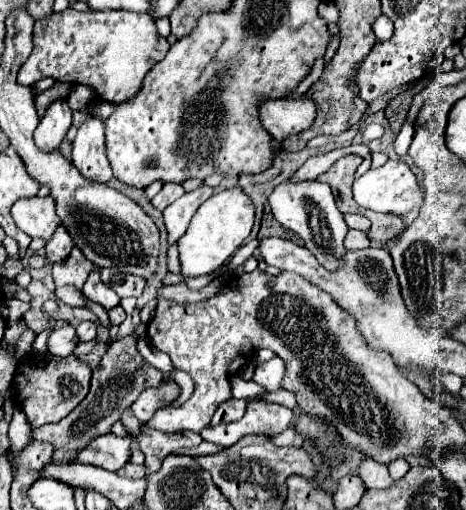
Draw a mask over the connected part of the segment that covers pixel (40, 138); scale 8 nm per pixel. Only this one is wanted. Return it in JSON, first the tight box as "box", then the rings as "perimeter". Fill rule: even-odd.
{"box":[35,100,71,152],"perimeter":[[[57,100],[47,108],[47,114],[41,118],[35,130],[35,144],[41,152],[53,152],[63,142],[71,126],[71,108],[65,100]]]}

